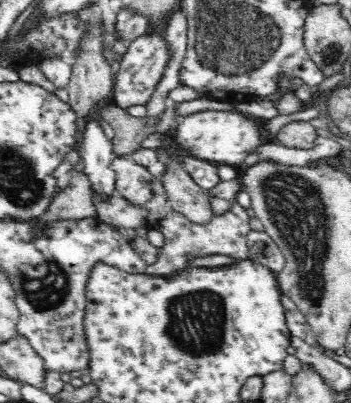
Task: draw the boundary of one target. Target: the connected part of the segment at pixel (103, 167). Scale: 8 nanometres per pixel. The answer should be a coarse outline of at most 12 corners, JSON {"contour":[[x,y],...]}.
{"contour":[[93,118],[80,156],[96,204],[116,195],[117,155]]}

